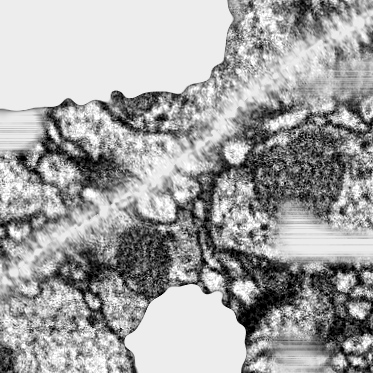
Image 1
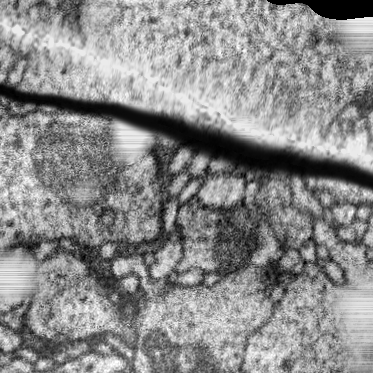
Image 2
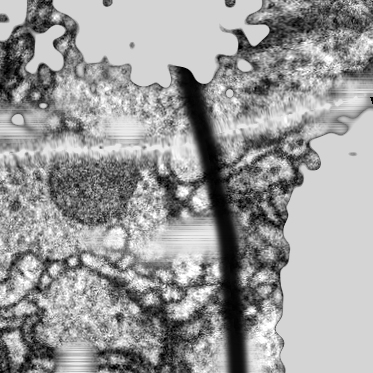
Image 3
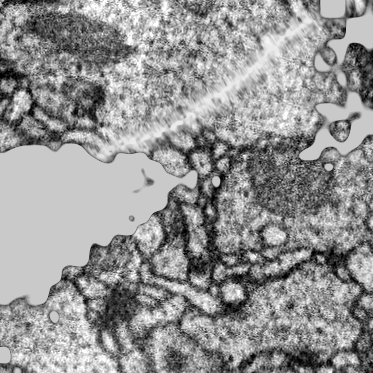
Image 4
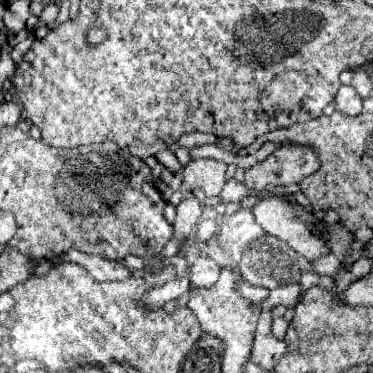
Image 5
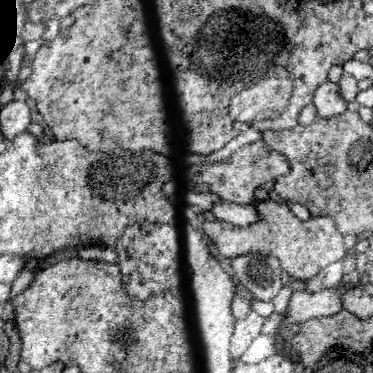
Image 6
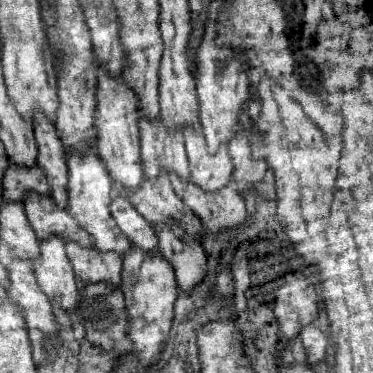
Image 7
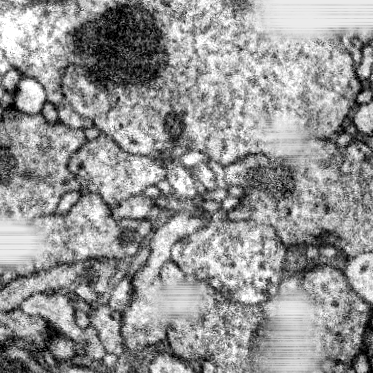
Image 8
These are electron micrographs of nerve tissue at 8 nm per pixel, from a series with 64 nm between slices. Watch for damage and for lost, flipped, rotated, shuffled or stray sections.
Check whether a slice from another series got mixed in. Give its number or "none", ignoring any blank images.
7

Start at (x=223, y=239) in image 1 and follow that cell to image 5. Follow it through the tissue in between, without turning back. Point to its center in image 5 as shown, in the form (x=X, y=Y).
(x=95, y=199)

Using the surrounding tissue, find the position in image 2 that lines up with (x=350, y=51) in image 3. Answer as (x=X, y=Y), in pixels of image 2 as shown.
(x=351, y=75)

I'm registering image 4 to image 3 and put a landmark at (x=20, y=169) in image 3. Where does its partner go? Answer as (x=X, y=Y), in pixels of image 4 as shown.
(x=367, y=168)

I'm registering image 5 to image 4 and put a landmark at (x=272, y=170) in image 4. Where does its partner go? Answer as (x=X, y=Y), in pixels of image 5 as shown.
(x=107, y=174)

